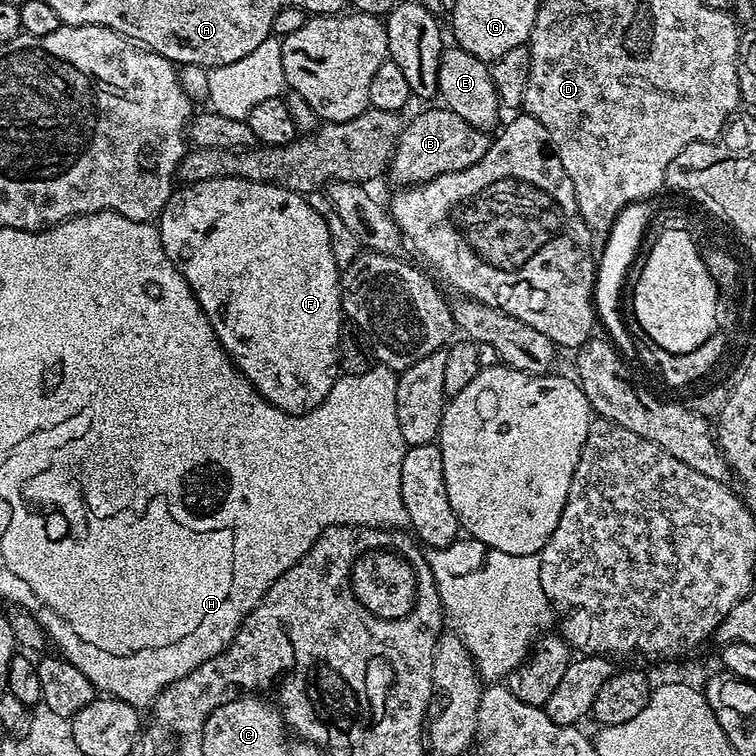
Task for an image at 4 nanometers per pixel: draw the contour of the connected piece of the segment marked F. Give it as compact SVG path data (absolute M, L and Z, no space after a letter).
M241 176L234 178L214 178L197 184L184 184L177 187L172 197L166 202L158 217L160 241L162 250L166 250L166 258L174 262L174 266L186 278L190 290L198 298L214 334L220 339L220 345L228 351L237 370L249 380L262 398L269 400L278 410L301 416L309 412L324 401L326 394L334 386L340 372L340 330L342 327L342 313L340 310L340 274L341 265L336 263L334 250L330 242L328 224L310 206L307 195L283 188L277 184L259 184L253 180L243 180Z

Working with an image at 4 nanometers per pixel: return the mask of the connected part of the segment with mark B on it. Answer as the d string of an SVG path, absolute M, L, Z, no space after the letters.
M448 107L428 108L413 118L409 128L407 125L401 131L392 155L390 177L396 186L419 186L442 174L466 170L466 166L474 166L486 154L489 143L487 131L467 124Z

